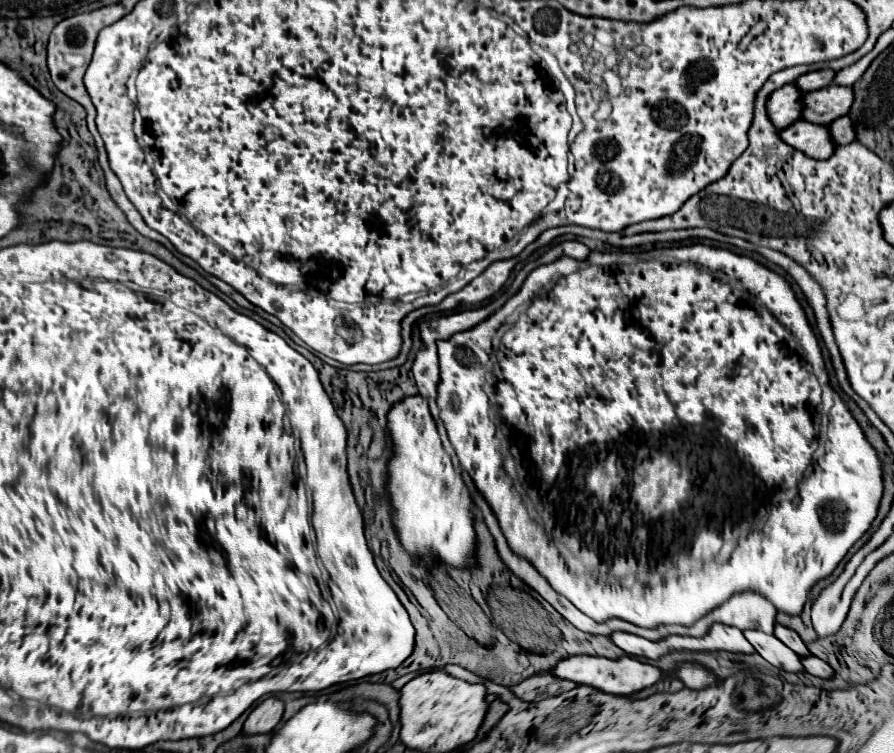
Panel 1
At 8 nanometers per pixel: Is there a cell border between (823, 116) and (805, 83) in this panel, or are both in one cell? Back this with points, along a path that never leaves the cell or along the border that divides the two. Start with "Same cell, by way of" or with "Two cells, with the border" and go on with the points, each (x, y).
Two cells, with the border (805, 94), (811, 93), (812, 91), (817, 91), (818, 89), (823, 89), (824, 87), (833, 84)

